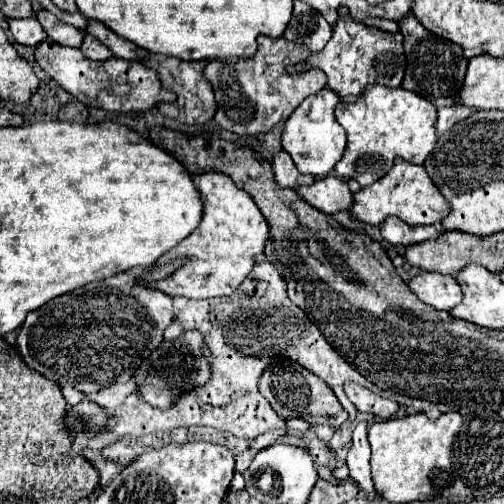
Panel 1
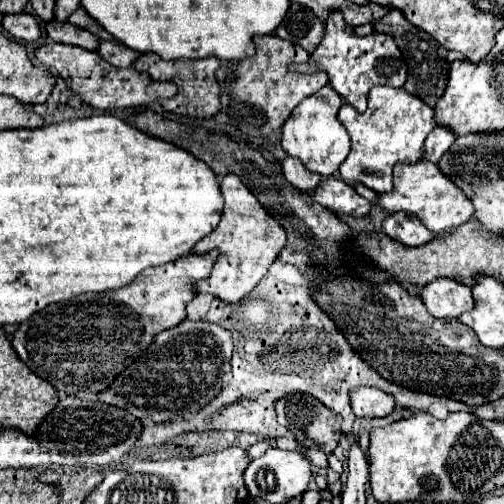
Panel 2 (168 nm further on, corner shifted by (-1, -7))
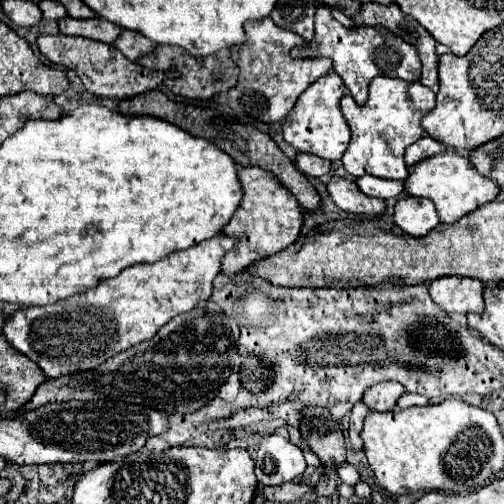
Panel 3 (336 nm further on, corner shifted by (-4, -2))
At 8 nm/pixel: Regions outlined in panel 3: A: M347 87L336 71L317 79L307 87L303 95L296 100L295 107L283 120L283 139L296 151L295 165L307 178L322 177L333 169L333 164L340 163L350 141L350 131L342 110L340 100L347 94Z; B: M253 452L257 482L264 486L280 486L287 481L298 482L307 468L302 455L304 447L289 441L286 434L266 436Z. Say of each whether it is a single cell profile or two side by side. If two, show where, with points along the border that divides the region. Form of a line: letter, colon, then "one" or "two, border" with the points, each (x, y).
A: two, border (298, 152), (309, 152), (333, 163)
B: one

